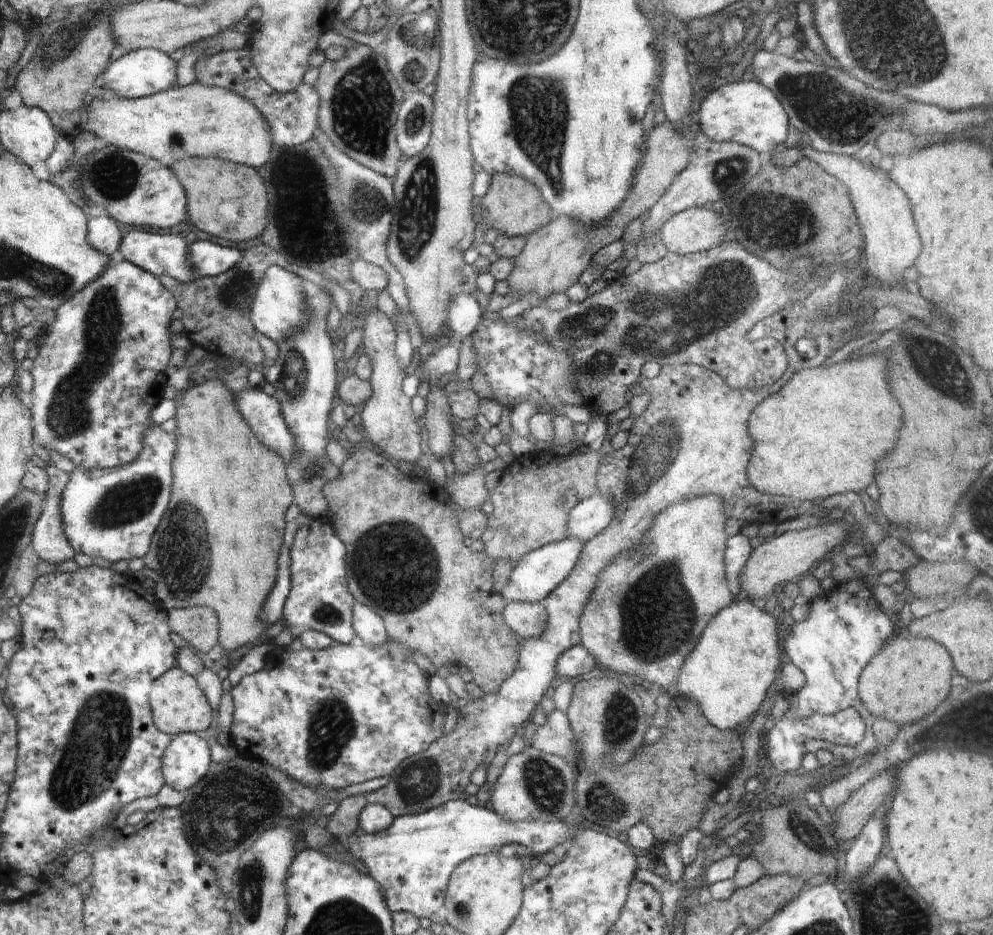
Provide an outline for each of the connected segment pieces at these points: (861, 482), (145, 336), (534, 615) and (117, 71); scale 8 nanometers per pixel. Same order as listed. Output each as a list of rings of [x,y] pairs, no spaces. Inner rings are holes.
[[[876,351],[868,354],[868,356],[862,356],[862,358],[856,358],[856,360],[850,360],[850,362],[840,362],[840,364],[832,364],[828,366],[828,363],[819,363],[817,366],[811,366],[806,369],[799,370],[774,394],[764,398],[760,404],[754,410],[752,414],[748,416],[748,434],[752,438],[752,456],[750,456],[750,462],[746,466],[746,472],[748,472],[748,478],[750,478],[750,484],[764,494],[770,494],[771,496],[786,496],[792,497],[796,501],[806,503],[812,502],[817,498],[834,498],[837,494],[844,494],[844,492],[857,492],[865,494],[866,488],[870,484],[876,484],[876,472],[874,472],[874,462],[894,446],[896,442],[896,432],[898,432],[898,426],[900,426],[900,420],[902,420],[902,410],[898,406],[898,402],[894,402],[892,394],[888,392],[888,384],[886,384],[886,376],[884,376],[884,366],[886,366],[886,358],[888,358],[888,351]]]
[[[109,258],[108,268],[104,270],[103,274],[100,274],[96,280],[90,282],[89,286],[84,286],[84,289],[74,294],[74,296],[70,296],[64,304],[58,306],[54,322],[45,327],[44,334],[36,341],[40,352],[33,360],[33,368],[30,370],[34,379],[31,391],[34,440],[36,440],[38,447],[43,446],[46,450],[52,450],[52,452],[58,452],[58,454],[66,456],[73,462],[74,469],[118,468],[136,461],[144,446],[146,430],[153,425],[150,420],[150,412],[160,401],[158,390],[163,383],[164,376],[169,371],[168,363],[172,352],[170,341],[173,338],[173,334],[168,330],[168,324],[170,324],[172,314],[174,314],[176,309],[176,299],[158,280],[156,275],[142,270],[142,267],[136,266],[133,262],[128,262],[127,260],[116,262],[112,258]]]
[[[510,601],[503,610],[506,626],[516,633],[521,641],[540,638],[547,625],[547,610],[542,603]]]
[[[140,49],[127,52],[118,60],[110,62],[108,70],[102,74],[102,85],[104,88],[110,88],[112,92],[124,96],[124,98],[140,98],[146,95],[156,94],[157,92],[166,92],[170,88],[178,87],[176,84],[176,63],[165,52],[154,49]]]

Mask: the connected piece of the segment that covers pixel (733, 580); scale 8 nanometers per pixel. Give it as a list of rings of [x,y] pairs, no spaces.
[[[742,533],[729,536],[726,541],[726,550],[724,553],[726,576],[730,592],[735,598],[742,595],[738,578],[740,578],[740,572],[742,572],[742,568],[747,563],[752,551],[750,539]]]

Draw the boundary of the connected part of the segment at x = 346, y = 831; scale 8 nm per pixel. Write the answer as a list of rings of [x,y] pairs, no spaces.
[[[366,793],[354,794],[341,799],[334,814],[331,814],[328,818],[326,830],[332,836],[338,836],[338,838],[352,836],[360,826],[359,816],[367,804]]]

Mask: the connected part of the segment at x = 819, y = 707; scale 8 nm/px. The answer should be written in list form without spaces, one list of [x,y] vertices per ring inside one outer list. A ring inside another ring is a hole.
[[[849,579],[837,583],[834,590],[814,597],[808,603],[809,615],[803,621],[789,621],[789,634],[782,649],[790,660],[805,676],[805,685],[793,693],[788,708],[790,718],[810,718],[814,714],[833,715],[845,708],[856,708],[862,714],[865,724],[863,742],[856,746],[840,746],[814,738],[804,740],[806,753],[816,754],[818,750],[827,750],[834,755],[835,764],[846,766],[849,761],[862,760],[872,756],[879,747],[872,732],[870,712],[864,708],[858,698],[858,676],[866,662],[894,636],[892,618],[883,606],[874,598],[872,588],[862,579]]]

